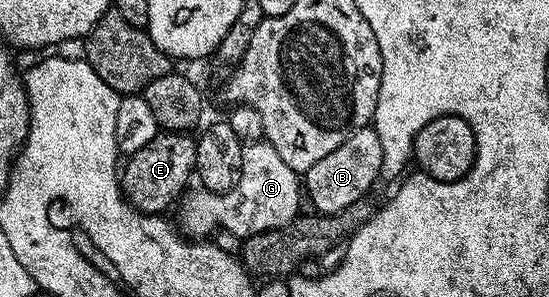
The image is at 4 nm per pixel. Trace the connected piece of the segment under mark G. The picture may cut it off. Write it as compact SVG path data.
M265 139L243 144L242 174L232 191L213 193L201 187L195 189L195 193L187 192L177 206L177 224L190 239L209 238L219 229L226 229L240 238L279 229L295 221L300 216L301 209L298 208L302 201L304 205L304 189L299 174L280 159L280 151Z

